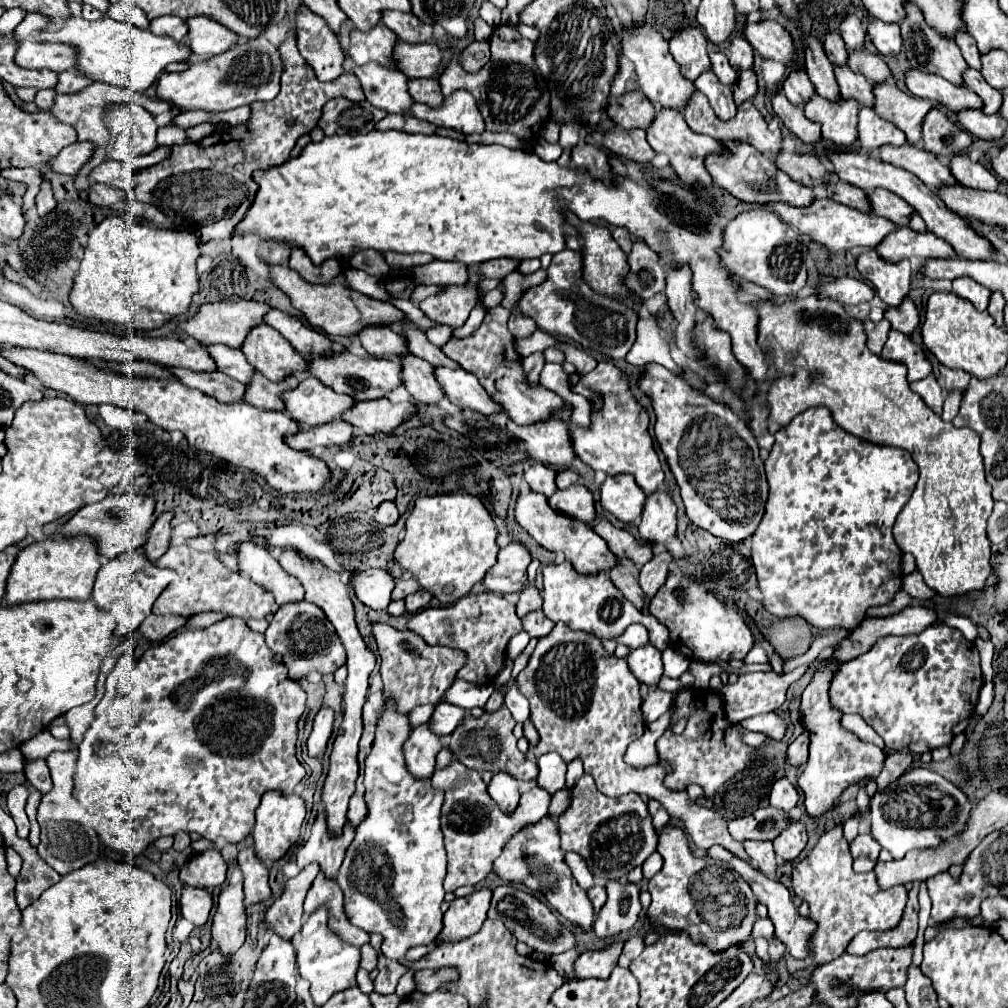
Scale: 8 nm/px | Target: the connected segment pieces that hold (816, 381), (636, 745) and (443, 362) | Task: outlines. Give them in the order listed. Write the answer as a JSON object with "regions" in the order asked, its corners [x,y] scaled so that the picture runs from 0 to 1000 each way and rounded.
{"regions":[[[[810,292],[806,294],[800,294],[800,296],[790,296],[790,298],[780,298],[776,304],[768,304],[766,300],[756,300],[750,304],[752,310],[754,310],[754,321],[752,321],[752,339],[756,345],[760,345],[760,339],[762,339],[762,349],[768,349],[768,365],[770,365],[770,375],[766,377],[764,381],[764,389],[760,391],[760,397],[764,401],[764,417],[772,419],[774,423],[780,423],[790,411],[794,411],[796,407],[802,407],[804,403],[821,403],[827,411],[827,419],[833,421],[839,429],[859,437],[859,438],[867,438],[867,440],[875,440],[875,442],[891,442],[899,448],[905,450],[907,458],[911,460],[913,464],[913,476],[909,480],[909,486],[903,494],[903,498],[897,502],[897,506],[891,510],[889,514],[889,520],[887,520],[887,536],[889,540],[893,542],[895,548],[903,548],[907,554],[909,554],[909,562],[911,562],[911,567],[917,571],[917,577],[921,579],[921,583],[925,583],[929,589],[937,591],[937,593],[948,593],[948,591],[960,591],[960,589],[966,589],[966,587],[974,587],[978,583],[978,575],[980,571],[984,569],[984,560],[982,560],[982,536],[978,532],[978,516],[984,508],[984,502],[986,502],[986,496],[982,492],[984,484],[982,480],[978,478],[976,474],[976,460],[974,460],[974,452],[972,452],[972,433],[962,427],[962,425],[948,425],[944,419],[937,419],[931,411],[927,411],[919,401],[917,397],[907,391],[901,383],[901,377],[899,377],[899,365],[895,365],[895,361],[891,359],[881,359],[881,357],[875,357],[873,353],[865,351],[861,345],[859,345],[859,331],[855,327],[855,319],[845,315],[837,306],[835,302],[827,302],[827,298],[821,298],[821,296],[812,296]]],[[[665,704],[655,710],[651,716],[641,718],[641,726],[637,732],[627,736],[619,749],[619,755],[631,762],[639,762],[653,756],[653,746],[651,746],[651,734],[657,730],[657,724],[661,724],[661,718],[665,718]]],[[[401,321],[399,325],[399,333],[403,335],[403,343],[405,343],[405,349],[411,351],[411,353],[417,353],[421,357],[425,357],[429,363],[444,363],[444,365],[454,365],[454,361],[446,355],[440,353],[440,349],[431,343],[421,327],[415,323],[415,321]]]]}

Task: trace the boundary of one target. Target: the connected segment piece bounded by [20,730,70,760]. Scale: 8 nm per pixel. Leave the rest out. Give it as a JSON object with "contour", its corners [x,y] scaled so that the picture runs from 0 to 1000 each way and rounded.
{"contour":[[[42,724],[32,734],[20,740],[20,746],[24,748],[26,754],[48,752],[48,748],[54,744],[69,744],[69,734],[56,734],[48,724]]]}

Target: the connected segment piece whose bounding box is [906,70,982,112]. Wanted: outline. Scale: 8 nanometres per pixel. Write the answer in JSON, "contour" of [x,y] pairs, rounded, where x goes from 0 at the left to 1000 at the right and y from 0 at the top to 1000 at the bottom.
{"contour":[[[915,69],[899,71],[899,87],[911,97],[919,97],[919,99],[937,103],[944,111],[948,111],[952,107],[968,107],[968,109],[974,107],[972,95],[962,91],[962,87],[946,85],[940,79],[937,79],[935,75],[927,75],[927,73],[921,73]]]}

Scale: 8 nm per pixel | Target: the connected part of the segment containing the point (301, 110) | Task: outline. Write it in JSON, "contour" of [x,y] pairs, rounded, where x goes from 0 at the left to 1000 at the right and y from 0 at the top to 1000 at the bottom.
{"contour":[[[292,24],[288,26],[284,42],[278,46],[278,54],[282,58],[280,89],[270,101],[252,101],[250,103],[250,117],[248,117],[246,125],[216,129],[198,141],[171,145],[171,157],[163,159],[161,163],[155,163],[153,167],[147,167],[147,169],[135,173],[135,179],[139,183],[139,198],[157,204],[169,218],[173,218],[175,226],[196,228],[200,240],[206,240],[212,236],[232,234],[234,224],[238,222],[240,214],[244,214],[244,206],[248,206],[248,202],[252,200],[252,194],[256,190],[256,183],[252,183],[250,171],[256,167],[272,167],[276,163],[282,163],[288,157],[288,149],[292,147],[294,139],[298,135],[306,133],[315,123],[319,105],[325,99],[335,97],[335,95],[341,95],[341,97],[351,99],[351,101],[361,99],[361,91],[355,83],[355,77],[351,77],[349,71],[341,71],[331,81],[317,81],[313,77],[313,73],[306,67],[306,63],[300,60],[300,56],[296,52]]]}

